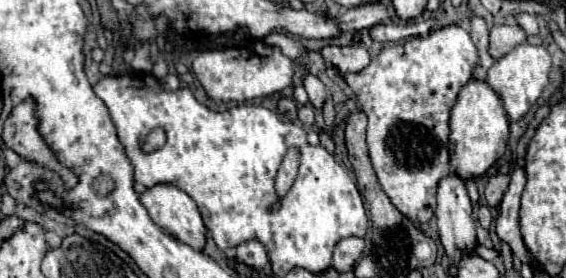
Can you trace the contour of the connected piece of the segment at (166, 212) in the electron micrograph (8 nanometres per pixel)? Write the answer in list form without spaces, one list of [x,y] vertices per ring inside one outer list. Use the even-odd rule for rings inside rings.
[[[154,185],[140,195],[140,203],[146,207],[150,219],[174,239],[202,251],[204,247],[204,223],[196,203],[174,185]]]

